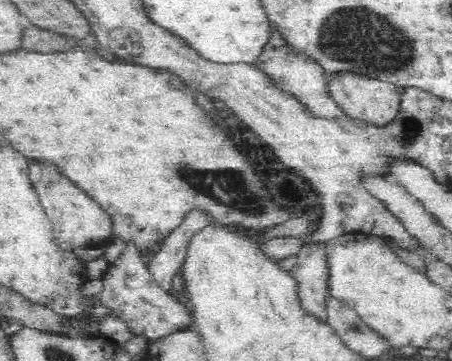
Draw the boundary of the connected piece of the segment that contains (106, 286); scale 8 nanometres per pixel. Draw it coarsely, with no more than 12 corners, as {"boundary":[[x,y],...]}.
{"boundary":[[127,242],[104,272],[101,304],[149,340],[192,329]]}

